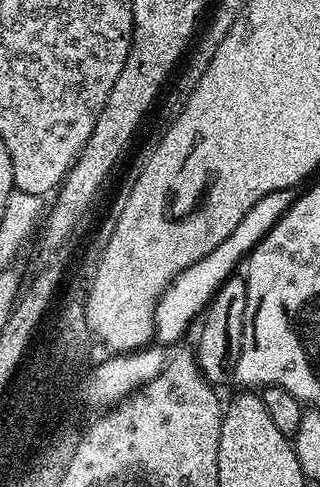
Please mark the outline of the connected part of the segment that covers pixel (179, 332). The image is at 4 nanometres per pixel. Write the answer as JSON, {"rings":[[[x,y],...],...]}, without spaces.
{"rings":[[[296,189],[280,190],[263,196],[263,200],[251,204],[251,212],[247,212],[247,216],[243,220],[239,220],[235,232],[231,232],[231,236],[227,236],[227,240],[223,240],[223,244],[219,244],[219,248],[207,252],[207,256],[203,256],[203,260],[191,264],[191,268],[179,272],[179,276],[175,276],[173,283],[165,289],[163,296],[157,302],[157,311],[153,321],[153,337],[158,347],[173,348],[178,345],[176,342],[188,332],[189,325],[193,321],[196,323],[202,317],[205,307],[215,296],[217,289],[229,278],[234,277],[236,270],[233,269],[237,265],[240,267],[248,259],[249,253],[267,236],[267,232],[271,232],[273,225],[293,207],[293,203],[297,201],[298,197]]]}

